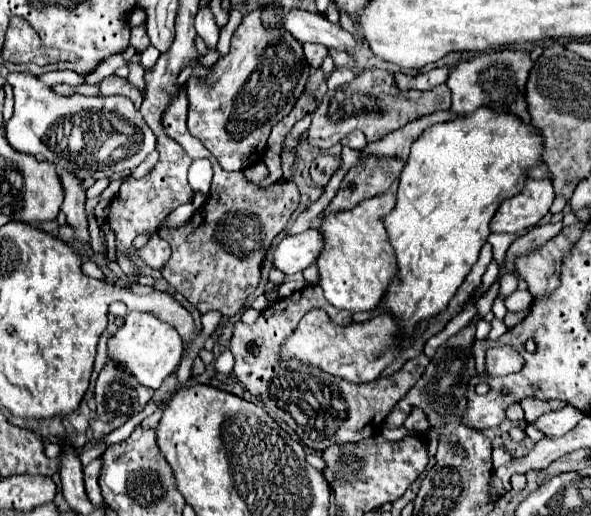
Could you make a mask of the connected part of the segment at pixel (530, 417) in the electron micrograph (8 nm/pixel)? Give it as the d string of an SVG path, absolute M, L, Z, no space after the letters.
M526 397L520 401L524 413L526 413L526 421L534 421L538 419L538 415L548 413L548 411L558 411L562 409L566 403L564 401L552 401L552 399L536 399L536 397Z

